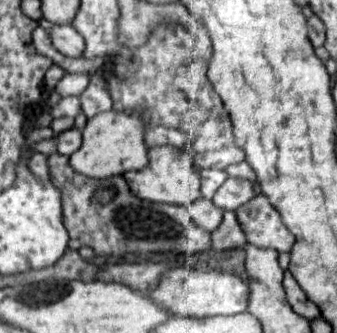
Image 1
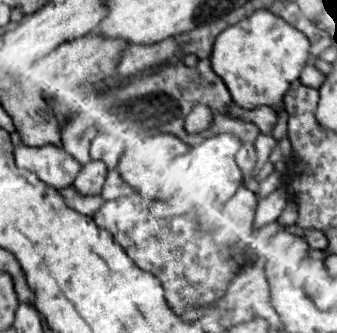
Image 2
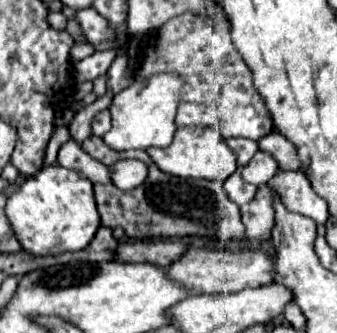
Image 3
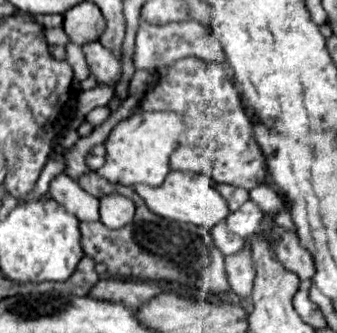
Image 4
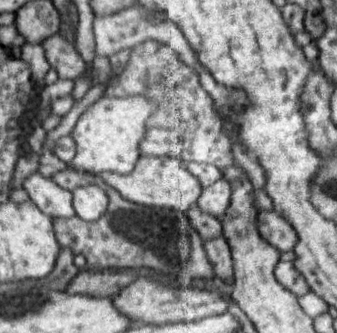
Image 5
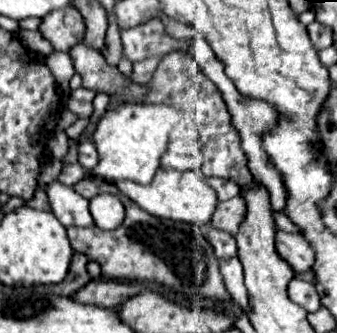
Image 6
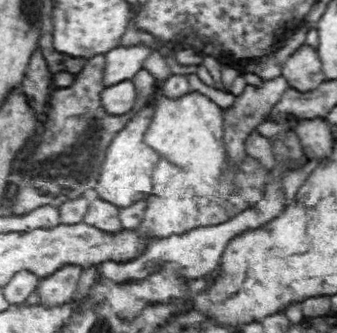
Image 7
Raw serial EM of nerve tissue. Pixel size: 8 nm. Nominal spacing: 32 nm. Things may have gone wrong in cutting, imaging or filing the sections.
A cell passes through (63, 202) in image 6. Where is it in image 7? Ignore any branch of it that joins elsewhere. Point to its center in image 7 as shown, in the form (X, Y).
(121, 63)

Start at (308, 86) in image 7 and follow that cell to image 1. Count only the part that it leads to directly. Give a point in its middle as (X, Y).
(60, 5)

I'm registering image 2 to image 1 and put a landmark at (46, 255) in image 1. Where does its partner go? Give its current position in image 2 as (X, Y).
(225, 43)

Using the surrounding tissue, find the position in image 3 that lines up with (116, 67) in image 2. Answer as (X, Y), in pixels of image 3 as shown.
(190, 251)

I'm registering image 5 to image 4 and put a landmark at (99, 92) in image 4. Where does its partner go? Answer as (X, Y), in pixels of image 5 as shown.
(60, 85)

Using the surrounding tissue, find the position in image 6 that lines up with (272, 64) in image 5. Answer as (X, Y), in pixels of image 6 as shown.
(296, 83)

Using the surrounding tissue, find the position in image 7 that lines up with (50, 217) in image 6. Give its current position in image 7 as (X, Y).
(118, 41)

